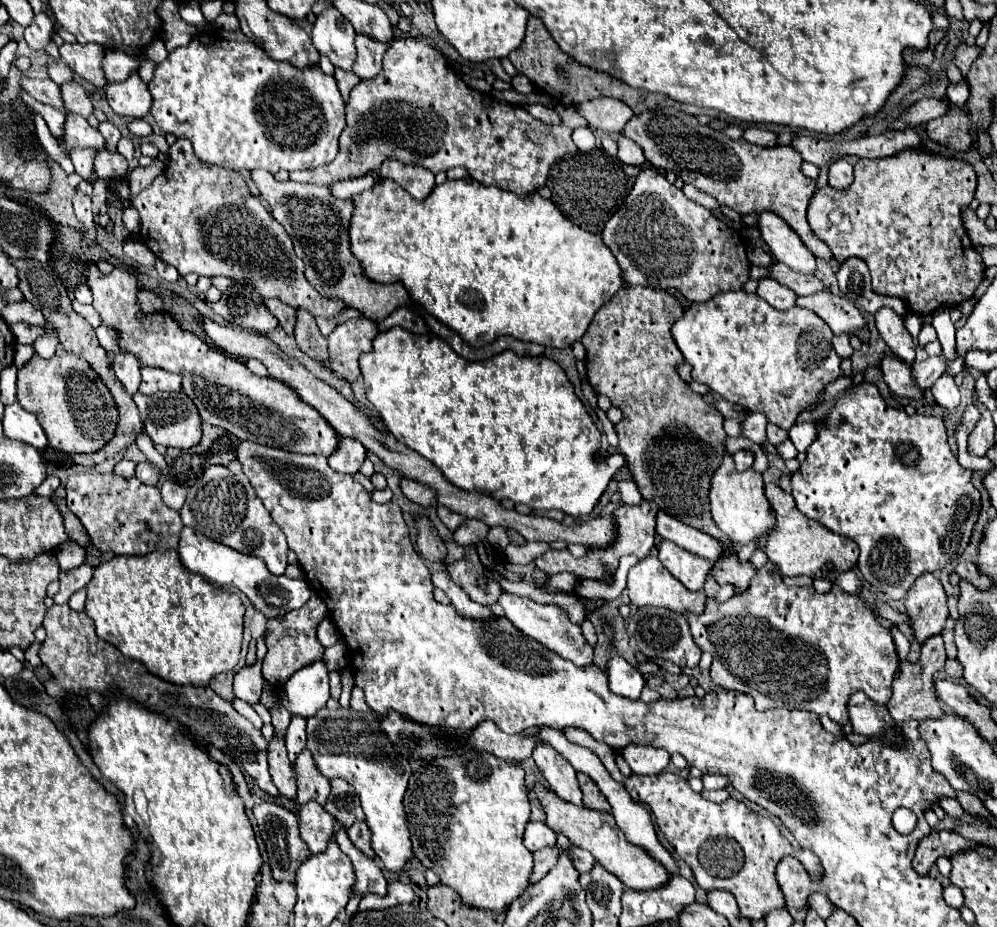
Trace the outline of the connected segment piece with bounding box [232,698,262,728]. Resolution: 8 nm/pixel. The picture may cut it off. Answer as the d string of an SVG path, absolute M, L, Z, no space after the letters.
M236 698L236 700L232 702L232 706L236 708L236 712L240 712L244 718L248 718L256 728L262 728L262 720L260 720L260 716L254 712L254 708L252 708L248 702Z

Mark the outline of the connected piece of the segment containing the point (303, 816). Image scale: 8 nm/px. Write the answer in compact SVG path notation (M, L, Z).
M318 802L298 806L298 818L300 818L300 836L308 844L310 854L324 852L334 834L334 818Z

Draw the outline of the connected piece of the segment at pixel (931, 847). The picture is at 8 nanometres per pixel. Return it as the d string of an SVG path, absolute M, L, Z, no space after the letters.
M932 832L930 836L926 836L926 840L922 840L922 844L918 844L916 848L916 856L912 860L912 868L920 874L926 876L932 868L932 864L944 856L944 858L952 858L958 852L966 852L970 848L978 846L978 842L974 840L966 840L962 836L956 836L954 832Z

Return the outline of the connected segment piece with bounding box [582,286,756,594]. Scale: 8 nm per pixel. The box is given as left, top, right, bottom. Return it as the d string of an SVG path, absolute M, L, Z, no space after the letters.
M622 288L606 302L592 318L582 344L586 348L588 382L596 394L604 394L624 412L624 418L614 424L620 440L620 452L642 492L644 500L654 500L660 510L676 520L702 530L724 544L726 556L712 564L710 576L720 584L732 584L736 594L742 594L756 568L752 562L740 562L734 542L716 528L710 516L710 476L724 456L722 414L694 394L678 376L676 362L682 360L670 328L682 318L684 310L674 296L654 288Z

